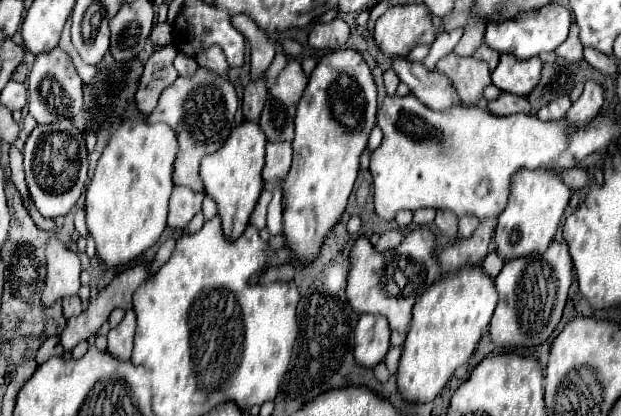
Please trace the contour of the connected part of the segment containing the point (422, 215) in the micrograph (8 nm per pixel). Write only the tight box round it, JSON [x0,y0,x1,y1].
[413,209,435,225]

